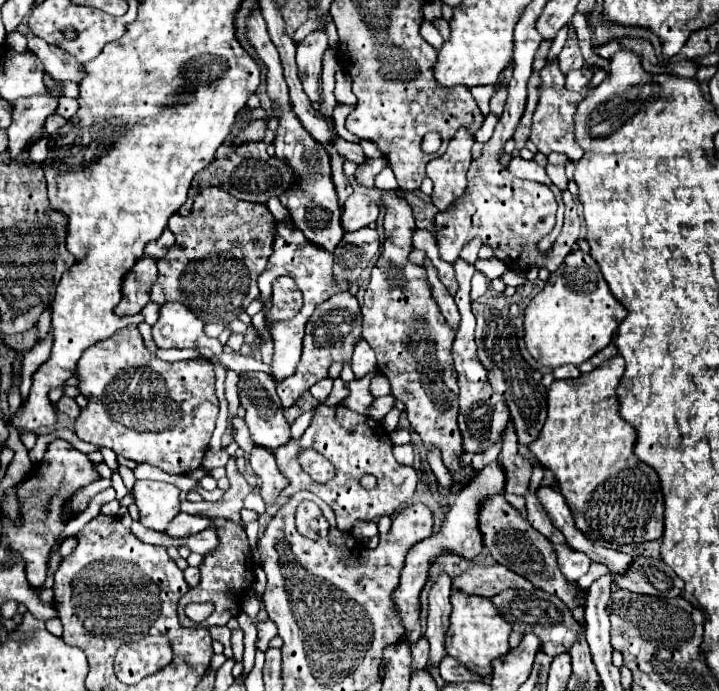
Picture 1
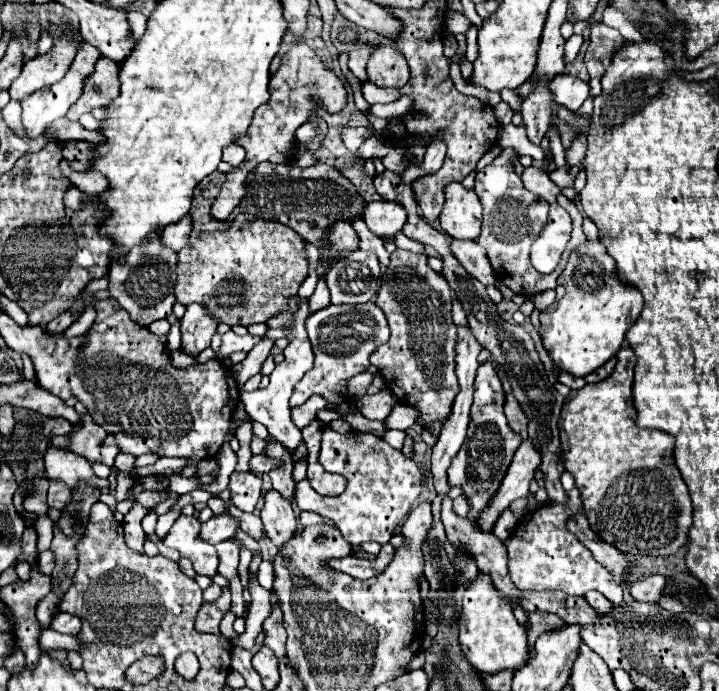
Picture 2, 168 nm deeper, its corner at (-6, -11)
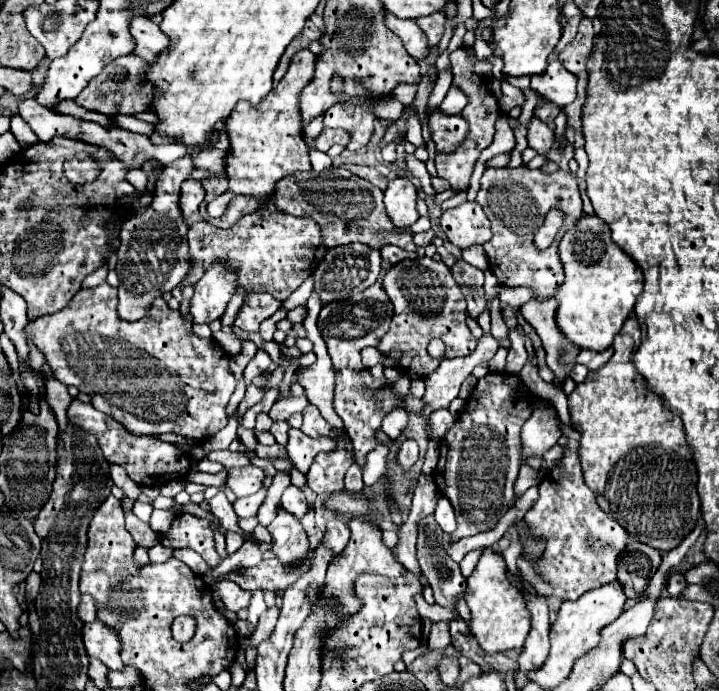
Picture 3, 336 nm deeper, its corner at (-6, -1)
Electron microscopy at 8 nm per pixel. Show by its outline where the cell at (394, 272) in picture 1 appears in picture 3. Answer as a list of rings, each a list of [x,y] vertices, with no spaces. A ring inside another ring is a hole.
[[[433,258],[403,260],[387,270],[383,288],[395,306],[395,316],[389,332],[381,338],[377,348],[383,356],[393,358],[407,376],[425,378],[431,370],[435,370],[435,366],[439,366],[439,360],[431,358],[427,352],[433,338],[443,340],[445,358],[467,356],[475,350],[477,340],[467,327],[465,296],[443,262],[435,262]]]

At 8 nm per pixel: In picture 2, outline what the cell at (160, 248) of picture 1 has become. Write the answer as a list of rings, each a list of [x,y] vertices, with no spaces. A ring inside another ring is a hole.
[[[187,214],[187,216],[183,216],[183,220],[171,224],[171,228],[165,228],[161,232],[161,244],[165,248],[171,248],[173,252],[179,252],[187,244],[189,232],[191,232],[191,218]]]

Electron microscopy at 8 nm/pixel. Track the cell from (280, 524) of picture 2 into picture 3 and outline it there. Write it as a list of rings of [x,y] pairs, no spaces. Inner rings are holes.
[[[279,510],[277,518],[271,522],[267,530],[273,536],[273,542],[271,542],[273,552],[283,566],[295,566],[307,556],[309,552],[307,534],[301,522],[295,522],[295,518],[287,514],[287,510]]]

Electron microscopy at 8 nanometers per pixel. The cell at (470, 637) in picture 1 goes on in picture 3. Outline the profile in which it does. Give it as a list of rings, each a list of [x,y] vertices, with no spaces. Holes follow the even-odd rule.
[[[485,548],[473,574],[467,578],[467,606],[471,610],[471,634],[477,638],[479,646],[487,650],[487,654],[503,652],[509,648],[517,648],[525,644],[525,638],[529,634],[531,626],[531,614],[527,610],[527,598],[523,592],[509,582],[507,578],[507,566],[499,550]]]

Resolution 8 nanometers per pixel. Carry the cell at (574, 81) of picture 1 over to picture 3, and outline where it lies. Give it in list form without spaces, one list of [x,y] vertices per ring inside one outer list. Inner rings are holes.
[[[553,60],[549,62],[545,74],[531,76],[531,88],[539,96],[563,108],[565,104],[571,104],[577,96],[577,78],[575,74],[565,70],[559,60]]]

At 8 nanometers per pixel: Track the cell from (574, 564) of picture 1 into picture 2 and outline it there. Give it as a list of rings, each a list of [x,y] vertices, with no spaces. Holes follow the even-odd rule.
[[[577,488],[569,492],[567,506],[545,504],[531,510],[523,518],[523,526],[515,528],[511,540],[505,540],[509,552],[509,574],[519,590],[563,590],[572,596],[584,596],[590,590],[597,590],[615,606],[623,602],[623,588],[615,582],[611,572],[603,568],[591,552],[567,530],[565,520],[581,510]]]

